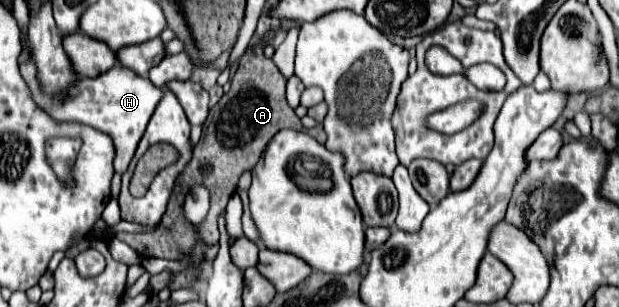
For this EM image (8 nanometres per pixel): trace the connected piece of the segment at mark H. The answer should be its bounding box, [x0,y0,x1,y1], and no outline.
[20,41,164,173]

